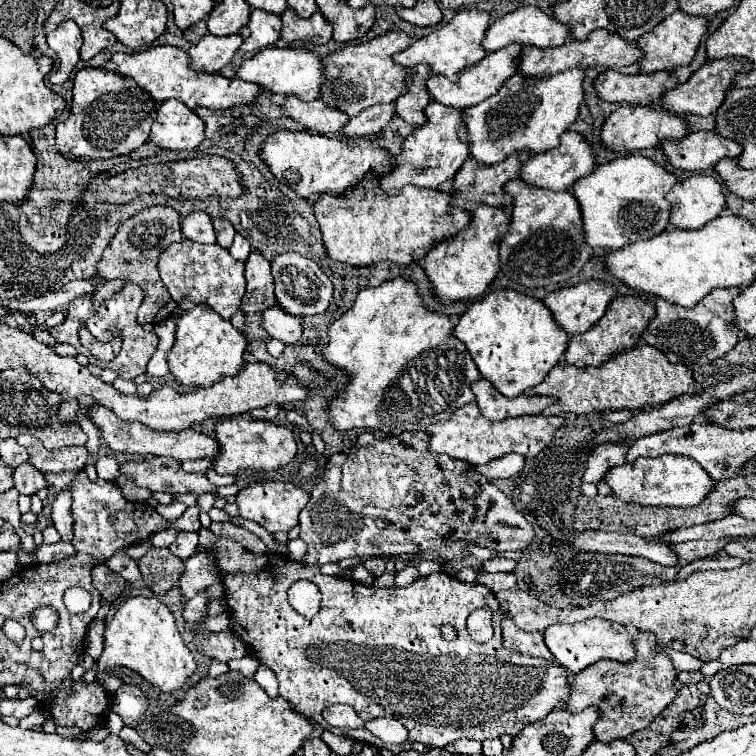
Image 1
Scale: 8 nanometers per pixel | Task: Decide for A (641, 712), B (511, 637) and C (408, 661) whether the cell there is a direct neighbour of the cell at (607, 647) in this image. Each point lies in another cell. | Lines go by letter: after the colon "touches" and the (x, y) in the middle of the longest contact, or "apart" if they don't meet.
A: touches (610, 659)
B: touches (547, 647)
C: touches (562, 666)

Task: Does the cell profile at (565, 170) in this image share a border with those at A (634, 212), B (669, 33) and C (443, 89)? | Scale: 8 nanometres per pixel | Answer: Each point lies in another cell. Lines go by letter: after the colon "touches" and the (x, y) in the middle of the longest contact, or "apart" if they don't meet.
A: touches (583, 176)
B: apart
C: apart

